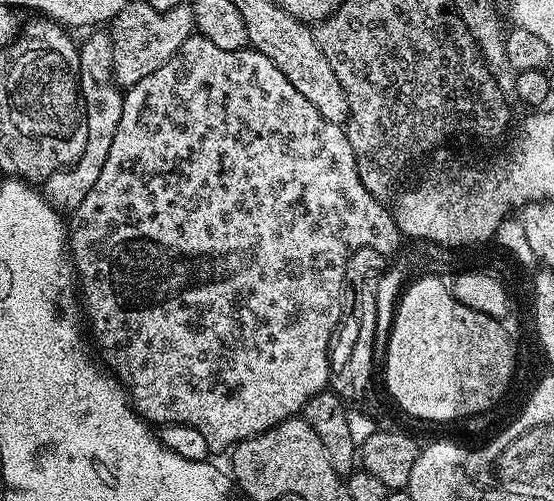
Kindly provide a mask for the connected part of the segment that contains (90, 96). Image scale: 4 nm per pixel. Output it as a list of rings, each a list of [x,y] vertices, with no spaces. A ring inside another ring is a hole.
[[[98,32],[87,33],[90,35],[84,40],[81,39],[78,48],[78,55],[80,56],[80,90],[82,100],[86,104],[86,123],[88,124],[88,140],[84,144],[84,152],[80,156],[80,160],[76,160],[64,170],[57,170],[52,176],[48,176],[40,186],[40,193],[47,204],[59,212],[73,212],[80,204],[80,200],[84,200],[84,196],[88,196],[88,192],[92,192],[92,184],[96,184],[96,180],[104,168],[104,160],[108,160],[108,152],[112,148],[116,128],[120,128],[120,112],[122,111],[124,90],[114,79],[114,41],[110,38],[109,33],[94,33]]]

